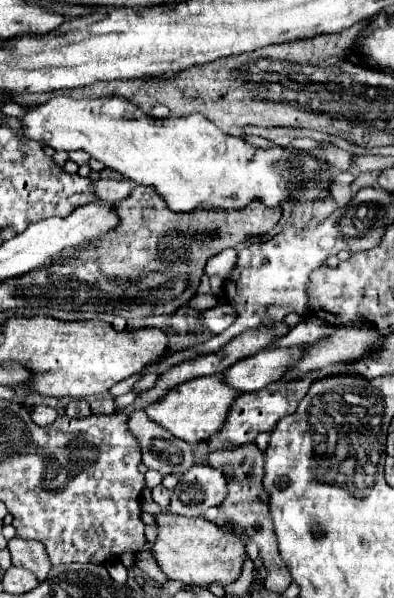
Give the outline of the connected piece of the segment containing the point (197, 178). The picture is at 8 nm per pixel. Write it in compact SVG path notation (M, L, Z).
M55 96L45 104L25 108L25 118L21 118L21 132L47 144L55 150L85 150L91 158L103 162L107 168L117 170L121 176L135 180L143 186L153 186L165 198L167 206L175 212L189 212L195 208L243 208L253 198L263 200L267 206L277 206L283 200L319 200L325 196L323 188L329 186L329 170L323 170L311 156L295 156L287 148L261 150L247 144L241 138L223 134L213 122L201 114L191 114L187 118L153 118L147 116L139 106L123 96L107 96L99 100L73 100L65 96Z

